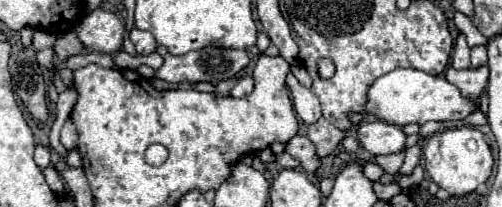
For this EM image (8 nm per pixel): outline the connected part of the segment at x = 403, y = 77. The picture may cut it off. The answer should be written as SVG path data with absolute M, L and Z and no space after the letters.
M395 69L383 77L379 77L371 89L369 89L369 101L365 105L365 111L385 119L387 123L395 123L399 127L417 123L423 125L427 121L461 121L465 115L479 109L477 99L463 97L461 91L451 85L445 77L439 75L427 75L419 69Z

